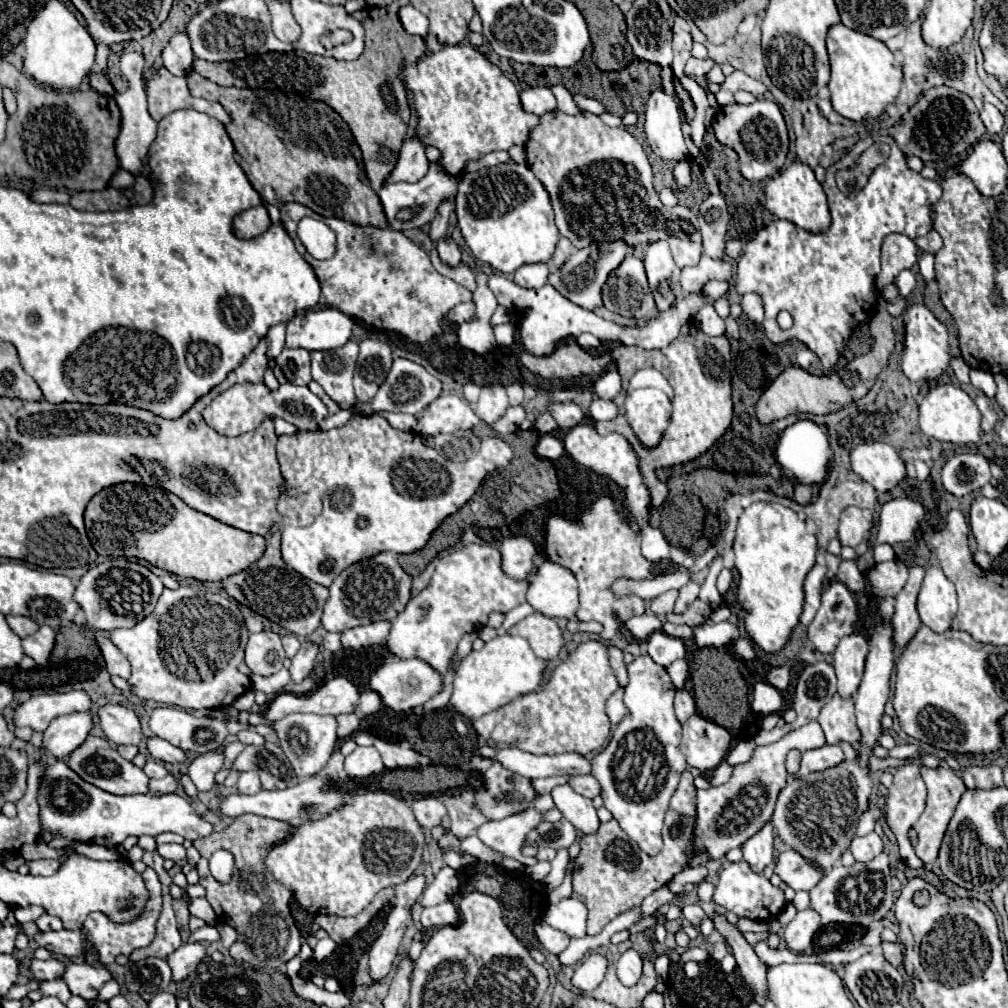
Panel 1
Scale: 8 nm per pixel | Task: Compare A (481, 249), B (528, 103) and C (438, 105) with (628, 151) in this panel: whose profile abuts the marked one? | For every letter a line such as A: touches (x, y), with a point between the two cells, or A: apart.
A: touches (548, 196)
B: touches (547, 112)
C: touches (530, 132)

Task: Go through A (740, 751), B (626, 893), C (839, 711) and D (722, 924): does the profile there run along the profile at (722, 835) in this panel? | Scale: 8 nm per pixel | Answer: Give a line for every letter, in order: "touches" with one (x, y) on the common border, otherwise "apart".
A: touches (748, 759)
B: touches (692, 829)
C: touches (822, 730)
D: apart

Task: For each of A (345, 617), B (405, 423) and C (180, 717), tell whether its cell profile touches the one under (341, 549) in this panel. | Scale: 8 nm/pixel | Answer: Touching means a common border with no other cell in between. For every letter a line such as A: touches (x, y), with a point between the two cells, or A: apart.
A: touches (361, 560)
B: touches (394, 427)
C: apart

